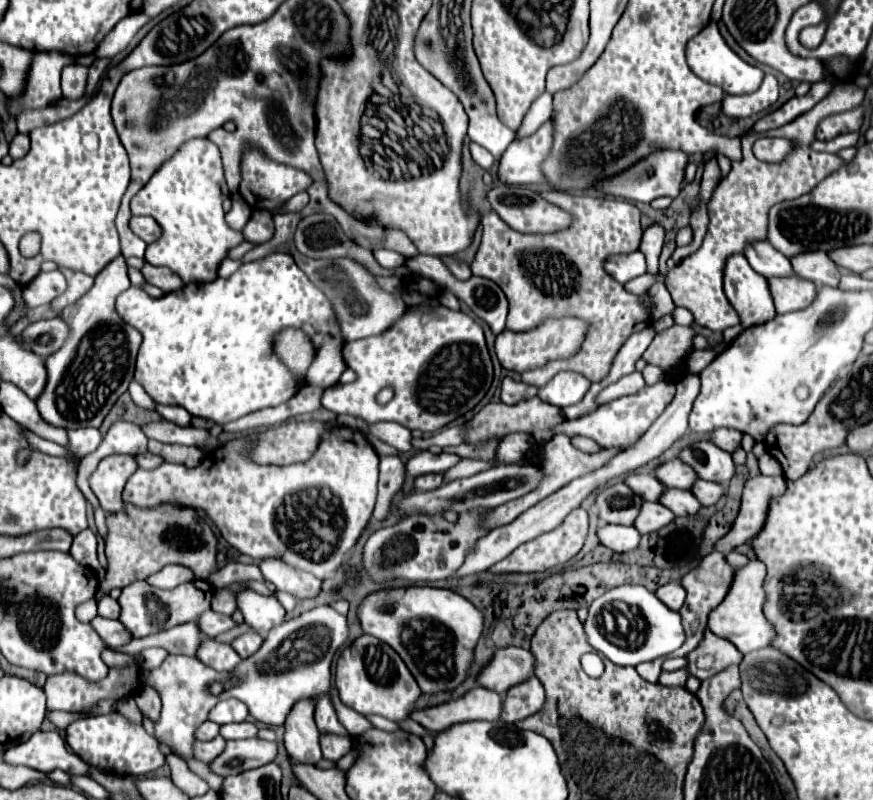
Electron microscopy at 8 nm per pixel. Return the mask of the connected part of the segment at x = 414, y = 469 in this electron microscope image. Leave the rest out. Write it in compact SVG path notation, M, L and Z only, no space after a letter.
M416 452L408 462L406 462L406 476L408 478L418 478L424 474L432 472L446 472L460 460L458 454L432 454L432 452Z

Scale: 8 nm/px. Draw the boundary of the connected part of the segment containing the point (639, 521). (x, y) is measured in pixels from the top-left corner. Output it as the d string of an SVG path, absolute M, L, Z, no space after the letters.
M644 502L642 510L634 522L634 528L638 528L640 534L656 532L664 526L668 526L676 516L672 516L672 510L662 506L660 502Z

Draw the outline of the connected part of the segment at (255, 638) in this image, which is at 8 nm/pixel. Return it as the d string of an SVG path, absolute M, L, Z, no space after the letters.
M246 632L242 636L238 636L234 642L232 642L232 648L242 656L242 658L248 658L252 654L256 654L256 650L260 650L260 646L264 644L264 638L256 632Z

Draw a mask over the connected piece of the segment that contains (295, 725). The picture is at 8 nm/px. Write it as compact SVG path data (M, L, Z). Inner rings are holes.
M300 700L286 718L284 746L292 762L316 764L322 760L318 744L318 728L314 722L314 704L310 700Z

